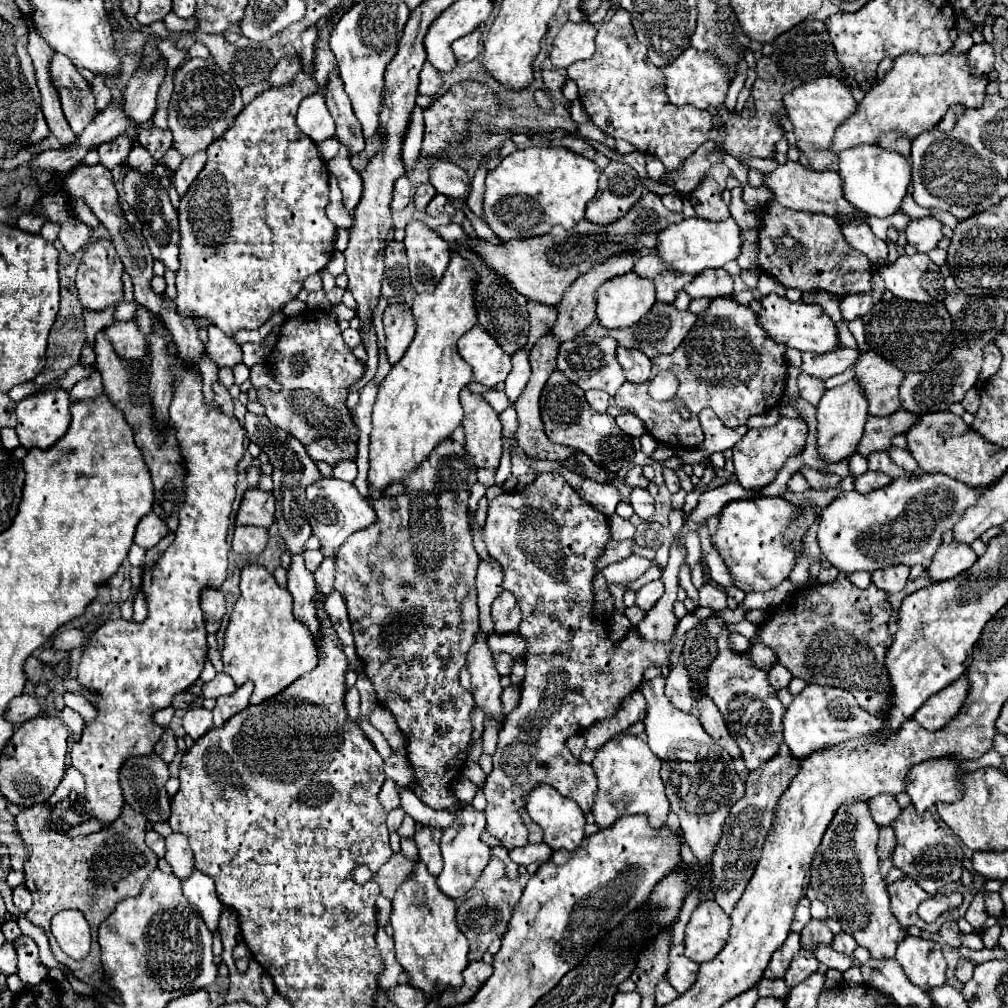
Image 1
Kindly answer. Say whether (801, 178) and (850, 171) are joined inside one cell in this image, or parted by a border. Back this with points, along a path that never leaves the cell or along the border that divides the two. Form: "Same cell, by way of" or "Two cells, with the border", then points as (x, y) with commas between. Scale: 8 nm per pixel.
Two cells, with the border (836, 169), (839, 172), (839, 175), (841, 176), (842, 190), (845, 199), (855, 209), (857, 209), (859, 213)

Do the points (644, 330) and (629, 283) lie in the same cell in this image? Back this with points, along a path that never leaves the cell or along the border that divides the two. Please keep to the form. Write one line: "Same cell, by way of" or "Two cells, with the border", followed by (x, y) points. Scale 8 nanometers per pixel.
Two cells, with the border (596, 318), (607, 329), (632, 327), (651, 310), (651, 307), (657, 301)

